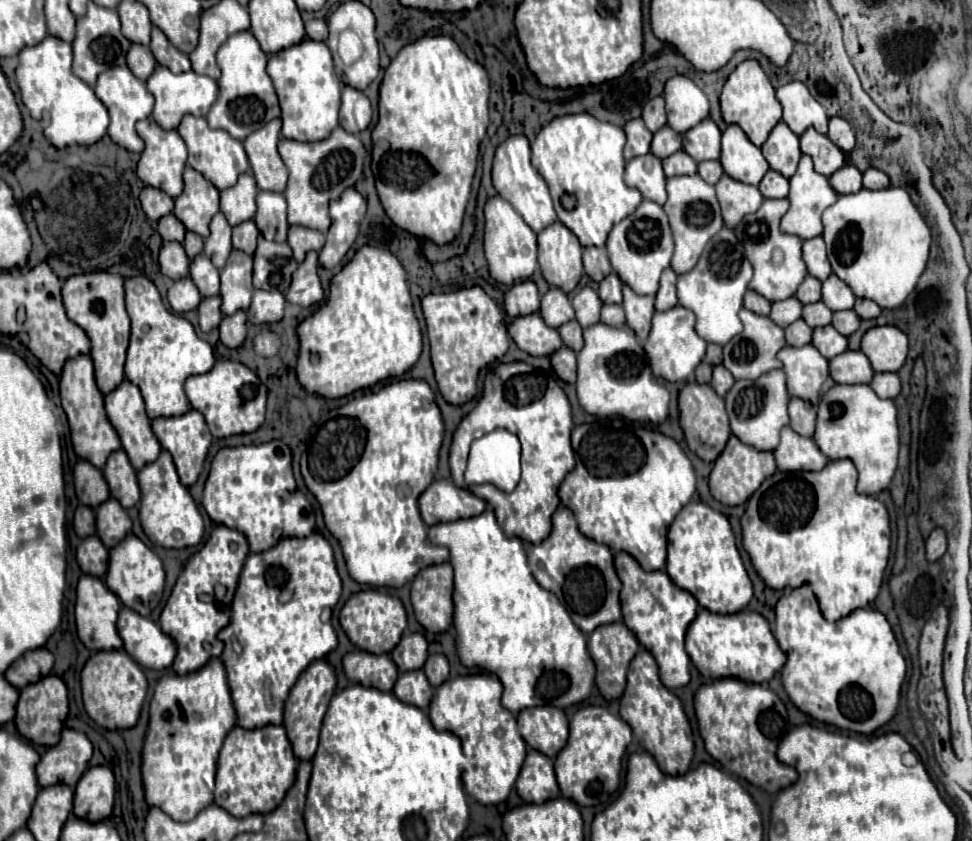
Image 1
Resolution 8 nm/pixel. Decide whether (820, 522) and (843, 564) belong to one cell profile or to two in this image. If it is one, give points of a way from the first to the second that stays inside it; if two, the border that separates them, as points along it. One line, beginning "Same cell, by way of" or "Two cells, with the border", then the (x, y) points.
Same cell, by way of (835, 577)

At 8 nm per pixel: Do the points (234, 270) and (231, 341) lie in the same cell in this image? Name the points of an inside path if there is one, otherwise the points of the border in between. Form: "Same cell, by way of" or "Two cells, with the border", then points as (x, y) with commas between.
Two cells, with the border (224, 316), (233, 316), (237, 311), (240, 310), (246, 312)

